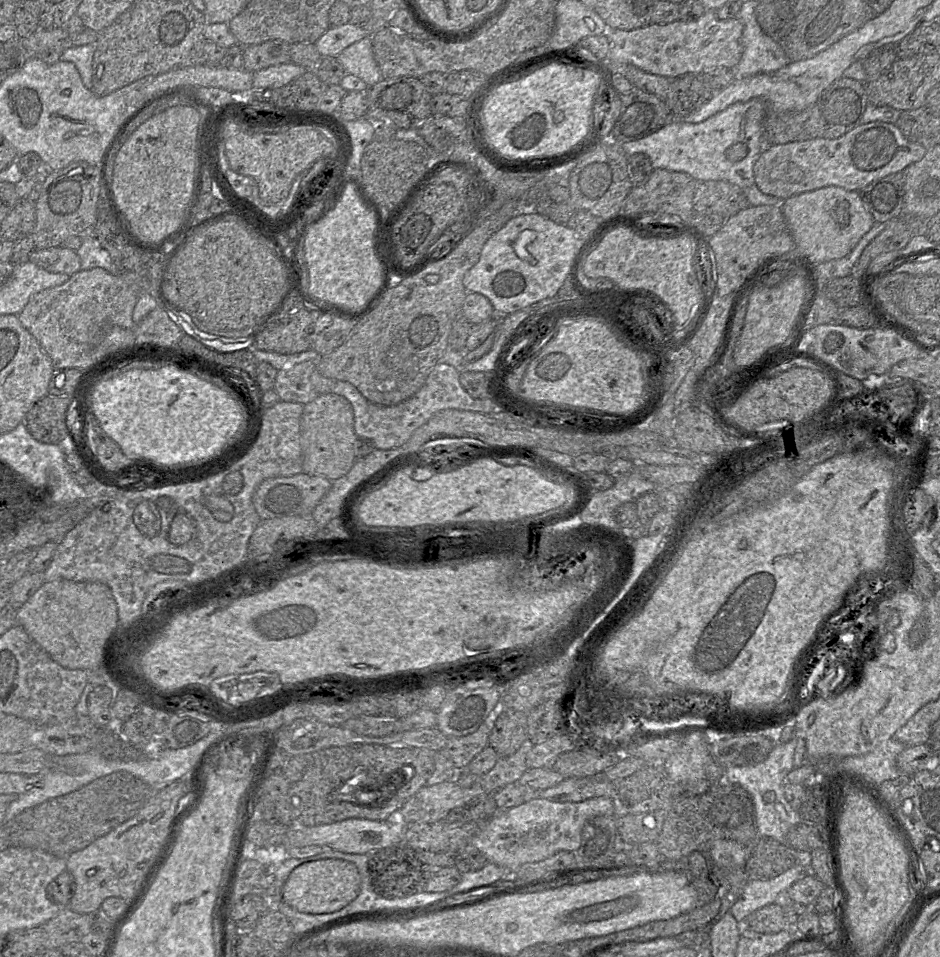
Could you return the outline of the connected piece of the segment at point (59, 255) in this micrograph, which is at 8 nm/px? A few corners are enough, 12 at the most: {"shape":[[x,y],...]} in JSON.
{"shape":[[65,247],[35,249],[29,261],[69,276],[81,270],[77,252]]}

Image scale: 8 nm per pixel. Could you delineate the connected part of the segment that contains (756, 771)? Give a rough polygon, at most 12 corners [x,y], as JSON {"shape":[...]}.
{"shape":[[797,735],[758,764],[723,768],[749,793],[759,838],[802,822],[785,798]]}

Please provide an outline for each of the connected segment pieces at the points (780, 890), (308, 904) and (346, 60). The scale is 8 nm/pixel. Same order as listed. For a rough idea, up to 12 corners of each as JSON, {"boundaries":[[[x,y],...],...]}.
{"boundaries":[[[801,866],[767,880],[748,880],[730,912],[739,922],[774,902],[811,873]],[[320,859],[294,868],[281,899],[307,914],[359,894],[357,866]],[[371,37],[337,58],[346,74],[367,86],[382,79]]]}

